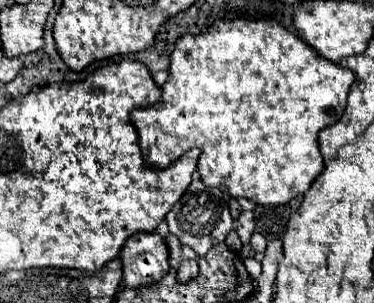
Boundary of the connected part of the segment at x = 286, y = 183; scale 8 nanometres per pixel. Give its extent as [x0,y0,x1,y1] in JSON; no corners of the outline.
[132,19,356,205]

